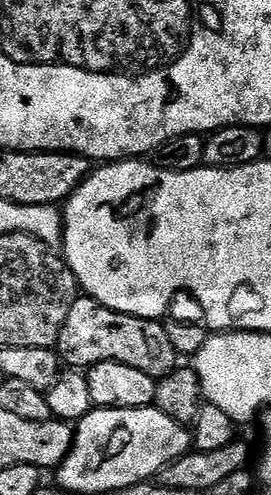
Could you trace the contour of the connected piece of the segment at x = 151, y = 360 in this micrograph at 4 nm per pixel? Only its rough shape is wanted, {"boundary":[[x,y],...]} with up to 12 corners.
{"boundary":[[87,295],[54,348],[77,371],[117,361],[159,379],[178,368],[163,323]]}

